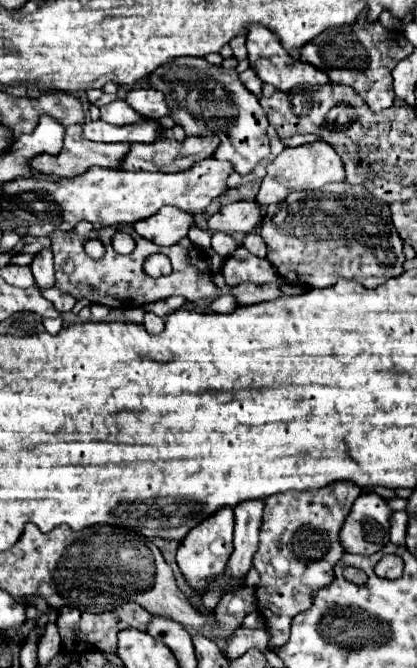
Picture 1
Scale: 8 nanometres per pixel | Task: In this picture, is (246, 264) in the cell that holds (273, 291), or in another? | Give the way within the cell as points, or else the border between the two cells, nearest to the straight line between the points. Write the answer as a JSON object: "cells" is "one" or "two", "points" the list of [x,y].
{"cells":"two","points":[[233,287],[236,287],[237,285],[240,285],[244,282],[249,282],[260,286],[264,286],[264,284],[279,282]]}

